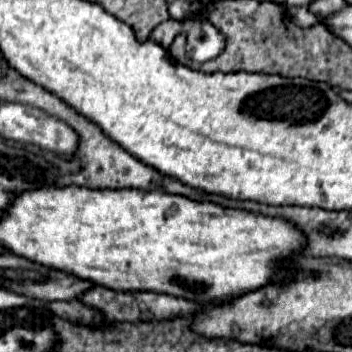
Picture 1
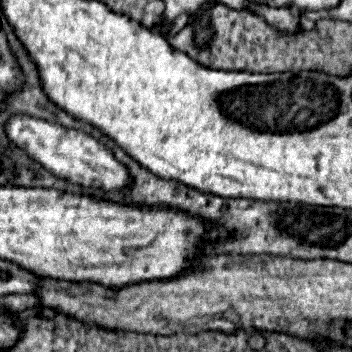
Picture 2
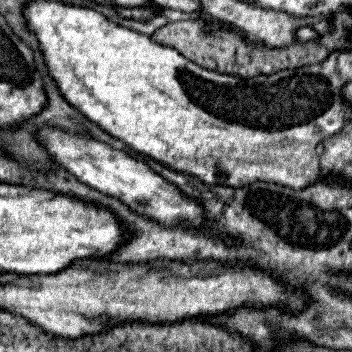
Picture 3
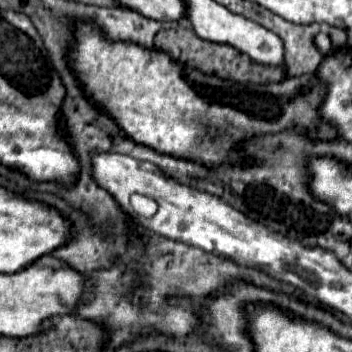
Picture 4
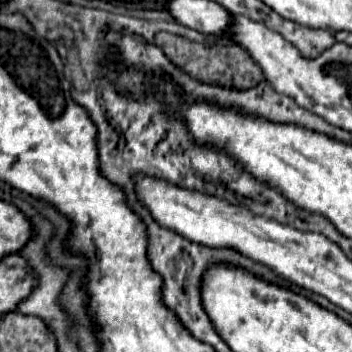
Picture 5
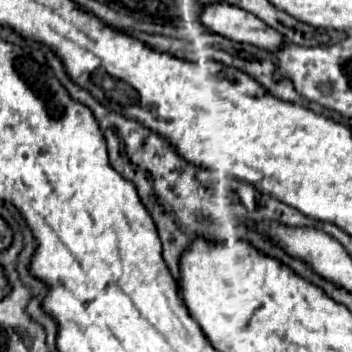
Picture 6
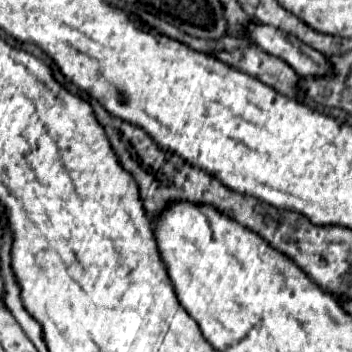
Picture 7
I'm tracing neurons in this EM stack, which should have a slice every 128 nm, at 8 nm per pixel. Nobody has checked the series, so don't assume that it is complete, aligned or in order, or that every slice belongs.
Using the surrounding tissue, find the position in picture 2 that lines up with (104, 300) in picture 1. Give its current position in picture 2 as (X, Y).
(104, 299)

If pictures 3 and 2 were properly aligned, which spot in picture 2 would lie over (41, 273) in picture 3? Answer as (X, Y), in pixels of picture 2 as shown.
(43, 273)

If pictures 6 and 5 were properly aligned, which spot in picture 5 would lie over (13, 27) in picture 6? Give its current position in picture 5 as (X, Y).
(15, 20)

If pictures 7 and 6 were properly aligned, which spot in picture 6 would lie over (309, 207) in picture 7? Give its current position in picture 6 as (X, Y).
(308, 203)

